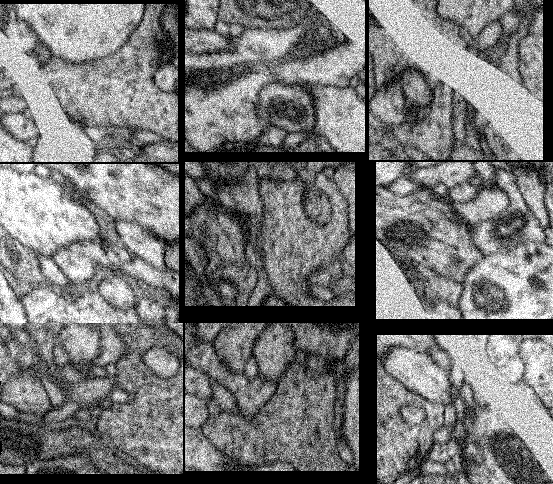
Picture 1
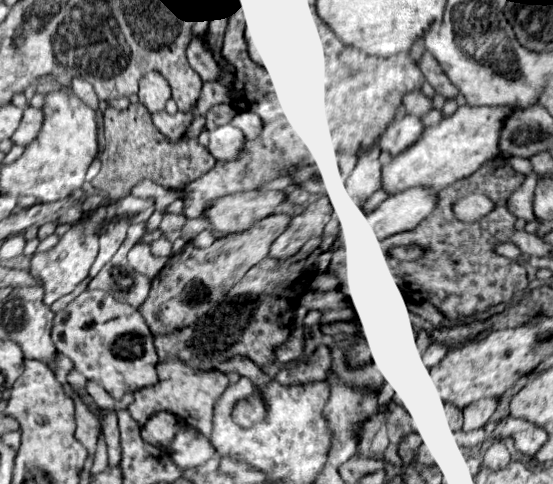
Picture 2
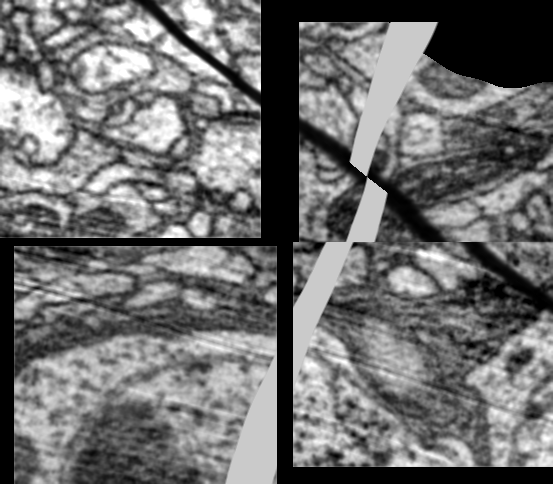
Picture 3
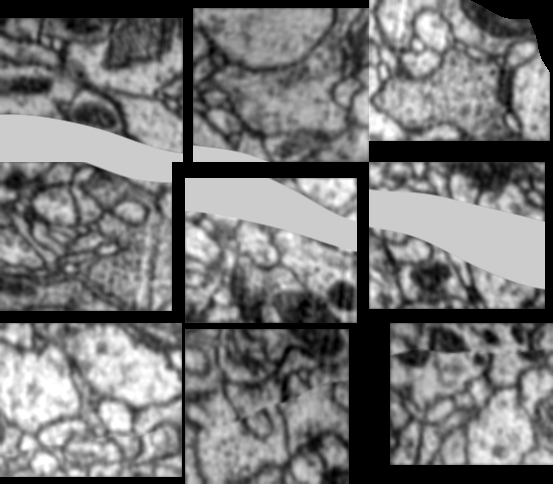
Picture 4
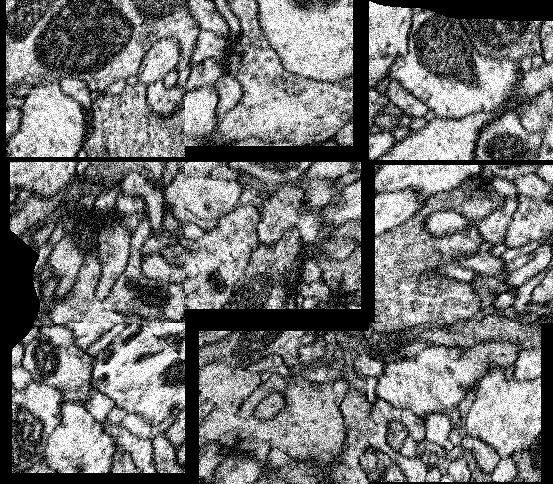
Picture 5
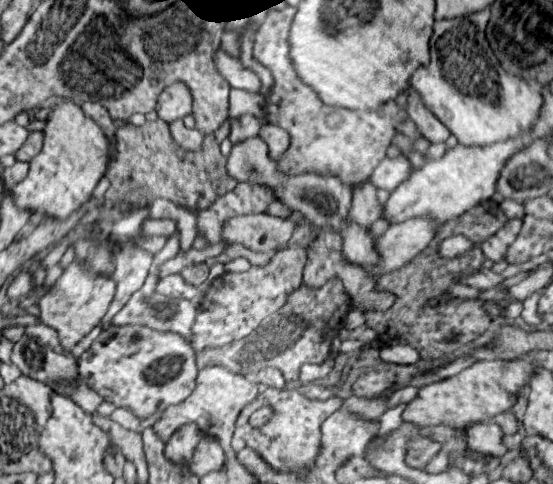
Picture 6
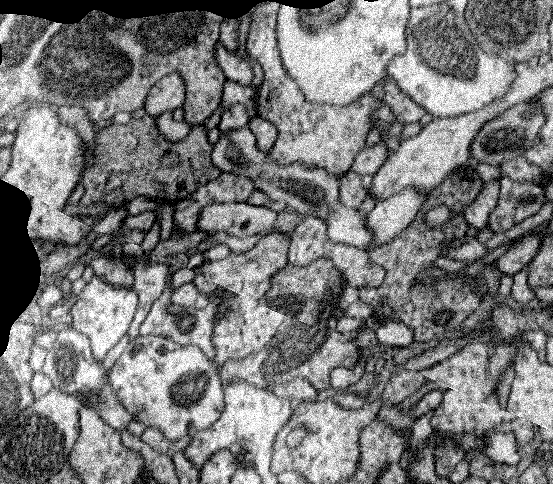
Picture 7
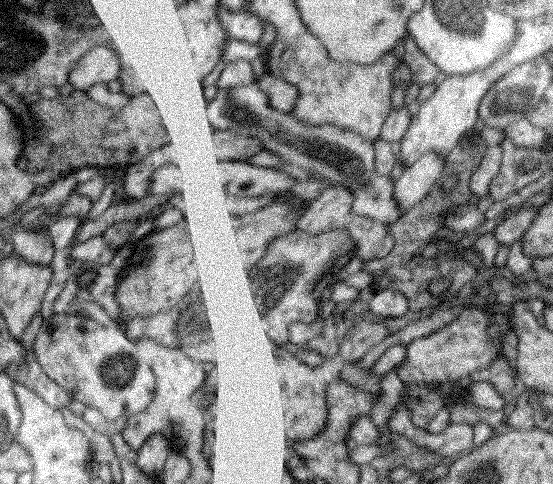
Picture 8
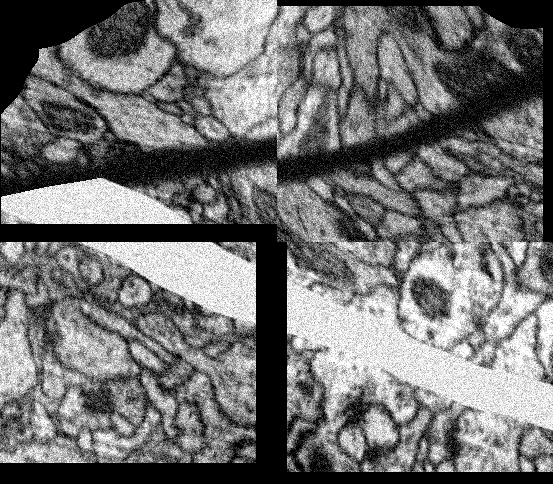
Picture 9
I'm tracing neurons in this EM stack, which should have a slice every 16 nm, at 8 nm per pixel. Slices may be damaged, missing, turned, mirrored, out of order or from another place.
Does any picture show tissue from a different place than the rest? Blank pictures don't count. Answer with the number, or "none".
3

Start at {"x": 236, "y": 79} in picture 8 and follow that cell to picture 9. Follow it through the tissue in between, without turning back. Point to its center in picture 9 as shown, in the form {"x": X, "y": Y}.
{"x": 324, "y": 63}

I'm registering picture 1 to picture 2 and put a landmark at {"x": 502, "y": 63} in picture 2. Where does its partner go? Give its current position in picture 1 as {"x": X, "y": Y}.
{"x": 316, "y": 42}

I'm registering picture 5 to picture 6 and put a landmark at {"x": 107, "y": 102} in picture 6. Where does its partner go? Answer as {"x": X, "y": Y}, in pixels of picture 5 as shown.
{"x": 88, "y": 75}

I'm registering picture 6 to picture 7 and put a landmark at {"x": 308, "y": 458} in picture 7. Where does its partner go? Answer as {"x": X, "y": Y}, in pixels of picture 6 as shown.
{"x": 268, "y": 438}

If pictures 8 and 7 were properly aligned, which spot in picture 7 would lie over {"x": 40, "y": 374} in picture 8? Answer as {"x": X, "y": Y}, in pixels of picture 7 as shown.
{"x": 109, "y": 396}

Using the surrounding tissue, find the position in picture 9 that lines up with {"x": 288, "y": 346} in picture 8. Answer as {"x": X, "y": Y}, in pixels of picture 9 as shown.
{"x": 236, "y": 336}

